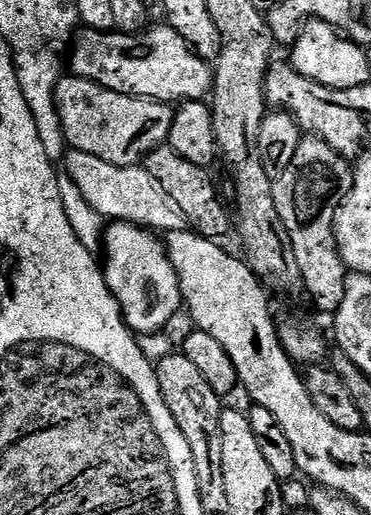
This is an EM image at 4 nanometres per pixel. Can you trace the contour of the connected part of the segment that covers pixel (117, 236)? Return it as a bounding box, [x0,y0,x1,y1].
[103,221,183,333]

